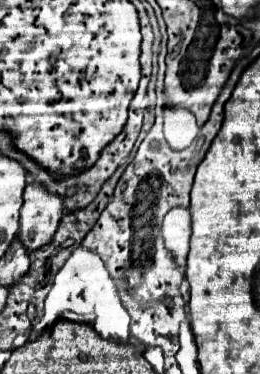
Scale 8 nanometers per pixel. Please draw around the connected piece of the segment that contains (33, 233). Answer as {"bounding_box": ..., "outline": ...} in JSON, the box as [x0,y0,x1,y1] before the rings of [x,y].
{"bounding_box":[18,184,62,256],"outline":[[[28,184],[24,190],[24,204],[20,208],[18,238],[28,256],[52,242],[58,222],[62,218],[62,198],[46,192],[40,184]]]}

